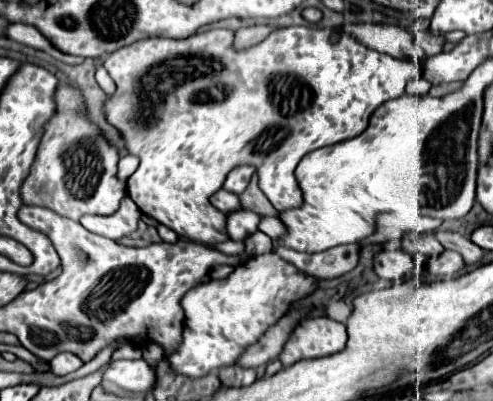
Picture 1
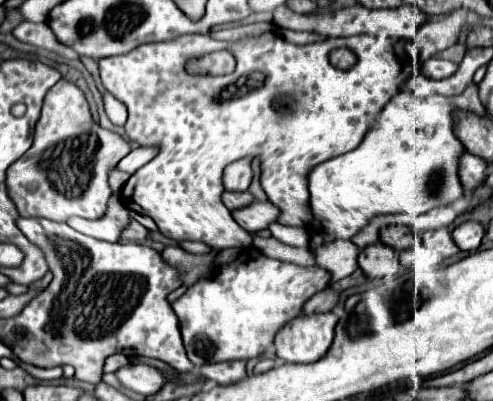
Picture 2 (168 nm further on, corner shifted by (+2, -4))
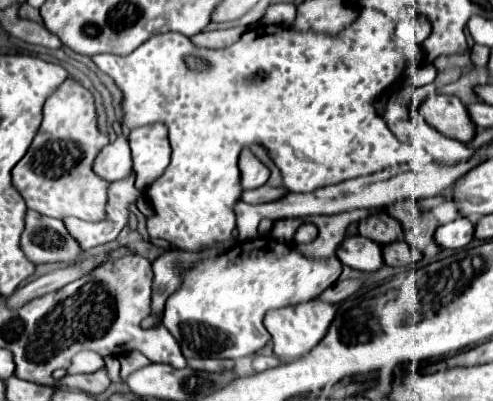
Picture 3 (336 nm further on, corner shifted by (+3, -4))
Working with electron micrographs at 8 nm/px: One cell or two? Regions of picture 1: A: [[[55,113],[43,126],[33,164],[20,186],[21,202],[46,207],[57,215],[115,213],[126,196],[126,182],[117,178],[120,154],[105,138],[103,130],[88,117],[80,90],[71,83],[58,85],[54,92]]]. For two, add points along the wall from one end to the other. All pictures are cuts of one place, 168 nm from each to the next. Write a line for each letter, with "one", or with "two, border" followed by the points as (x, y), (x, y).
A: one

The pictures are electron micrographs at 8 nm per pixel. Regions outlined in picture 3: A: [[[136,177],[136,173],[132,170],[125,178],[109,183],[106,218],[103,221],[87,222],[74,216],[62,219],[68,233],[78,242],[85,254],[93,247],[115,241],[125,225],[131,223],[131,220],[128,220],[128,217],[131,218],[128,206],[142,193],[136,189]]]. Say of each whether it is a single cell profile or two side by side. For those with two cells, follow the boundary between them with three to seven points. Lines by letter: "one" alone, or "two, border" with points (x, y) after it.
A: one

